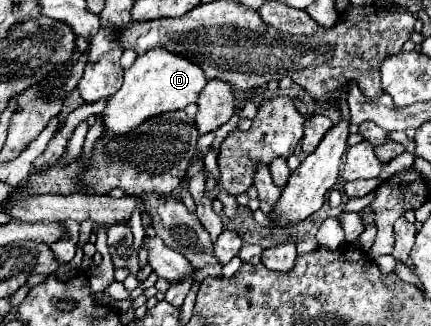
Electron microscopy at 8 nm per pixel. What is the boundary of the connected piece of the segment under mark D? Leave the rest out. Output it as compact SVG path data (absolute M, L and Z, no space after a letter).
M151 48L149 52L137 56L135 64L125 72L123 86L107 100L107 108L101 114L105 122L105 136L113 138L127 134L131 128L139 126L151 116L159 116L171 110L183 110L185 106L197 102L197 96L201 94L201 88L205 84L205 74L197 64L165 48Z

